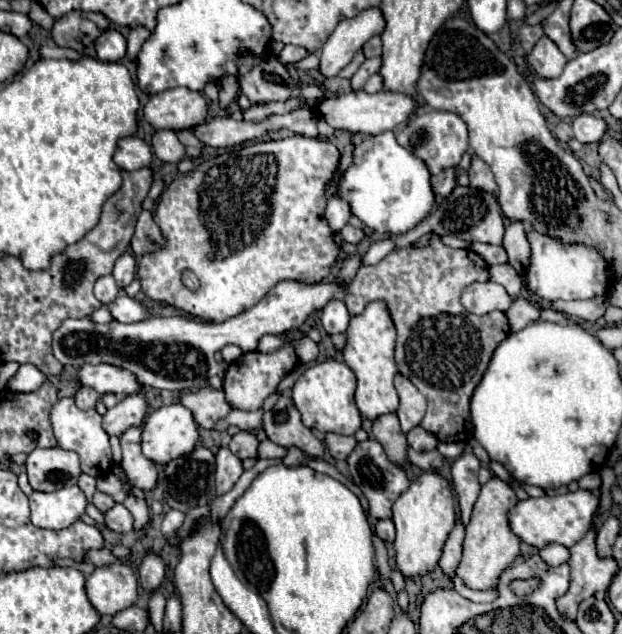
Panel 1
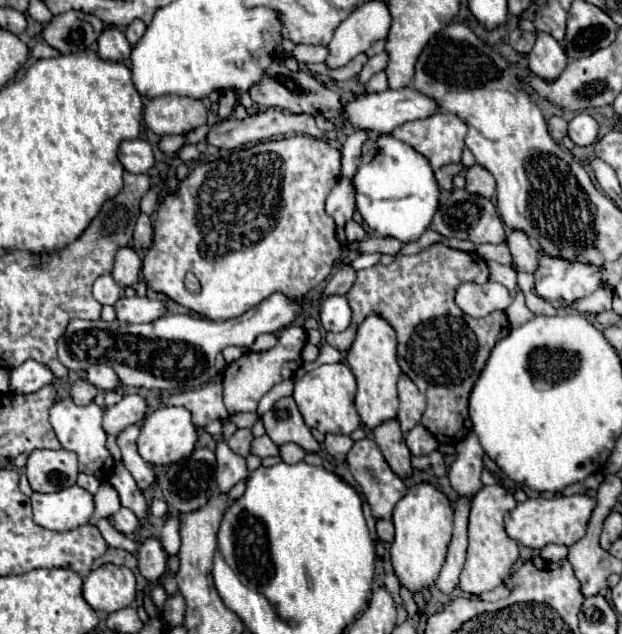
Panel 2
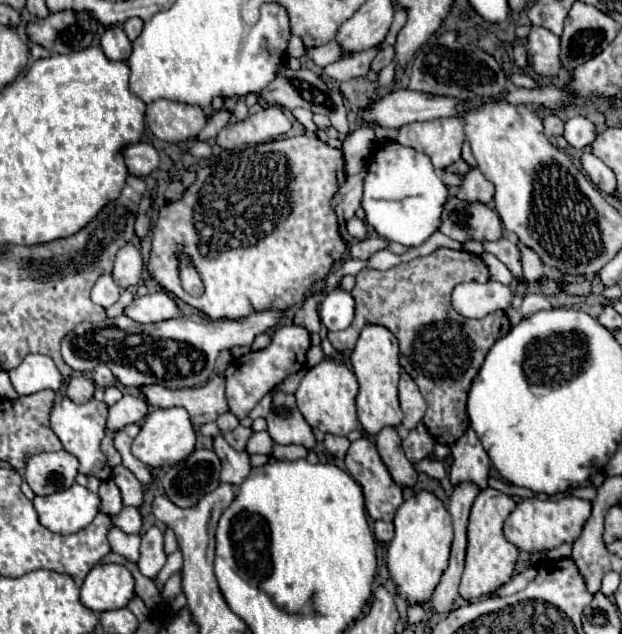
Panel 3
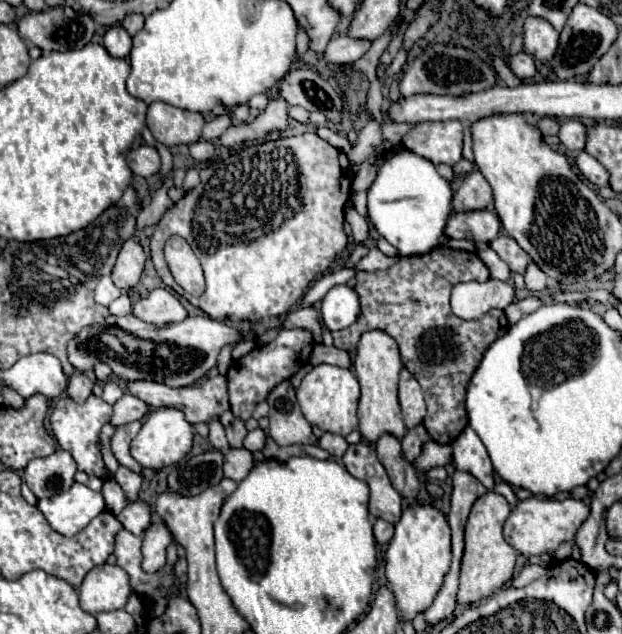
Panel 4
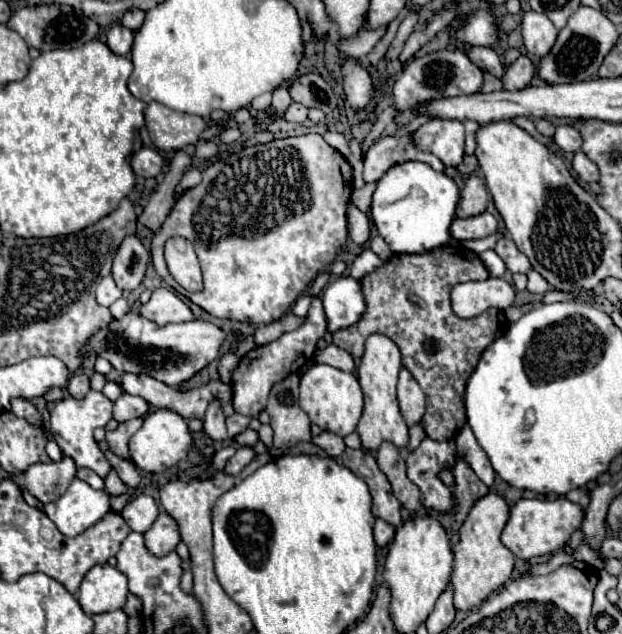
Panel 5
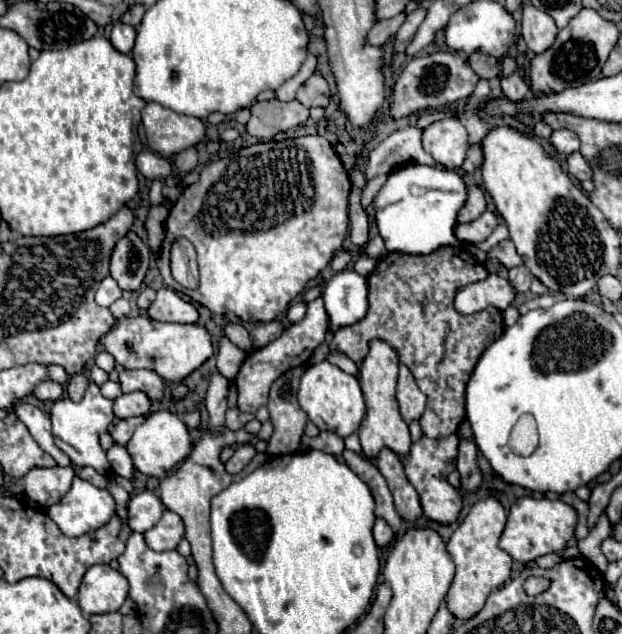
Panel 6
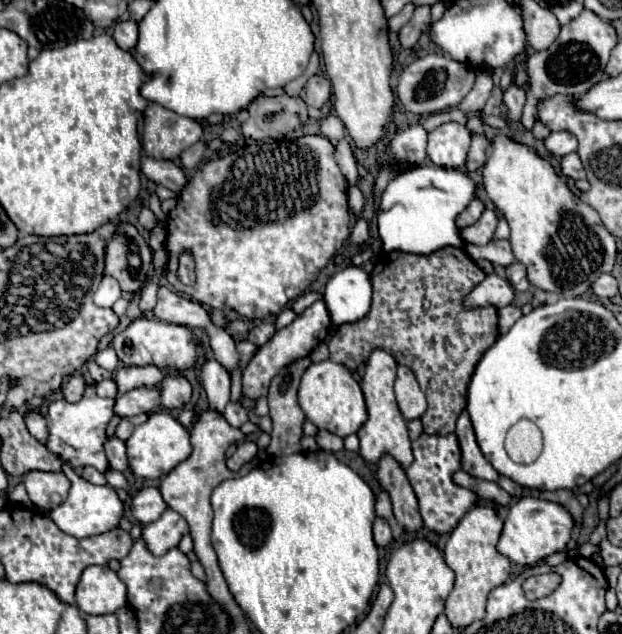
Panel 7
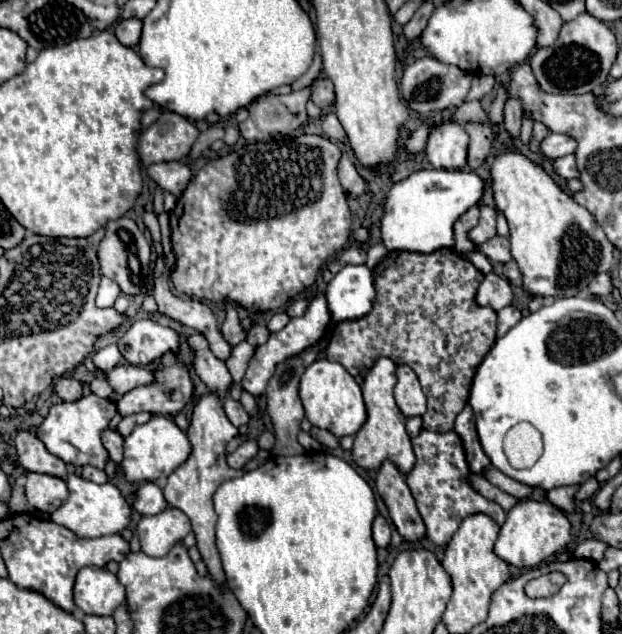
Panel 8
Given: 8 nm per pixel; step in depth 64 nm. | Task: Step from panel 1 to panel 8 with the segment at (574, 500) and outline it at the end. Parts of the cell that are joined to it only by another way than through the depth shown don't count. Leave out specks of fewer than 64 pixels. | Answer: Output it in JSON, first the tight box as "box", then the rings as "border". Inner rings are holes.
{"box":[494,498,570,568],"border":[[[526,498],[514,504],[506,514],[506,522],[500,528],[494,552],[512,566],[534,568],[542,560],[564,550],[568,542],[570,542],[570,520],[566,518],[566,514],[546,500],[536,502],[532,498]]]}

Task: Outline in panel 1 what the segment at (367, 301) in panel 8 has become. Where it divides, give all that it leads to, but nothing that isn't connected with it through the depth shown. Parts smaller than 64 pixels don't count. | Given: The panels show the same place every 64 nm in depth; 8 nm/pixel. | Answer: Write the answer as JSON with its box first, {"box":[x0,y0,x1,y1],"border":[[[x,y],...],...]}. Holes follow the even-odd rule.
{"box":[322,300,350,336],"border":[[[332,300],[332,302],[328,302],[324,306],[324,310],[322,310],[322,326],[330,336],[342,334],[348,328],[348,322],[350,322],[350,312],[348,312],[344,302]]]}

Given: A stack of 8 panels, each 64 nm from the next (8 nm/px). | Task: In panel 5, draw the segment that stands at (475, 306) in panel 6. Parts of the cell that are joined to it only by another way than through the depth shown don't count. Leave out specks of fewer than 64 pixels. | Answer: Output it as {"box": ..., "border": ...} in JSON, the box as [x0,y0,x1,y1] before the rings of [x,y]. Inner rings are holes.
{"box":[452,278,514,318],"border":[[[504,278],[464,282],[452,288],[452,310],[460,318],[476,318],[488,308],[506,310],[514,302],[514,286]]]}

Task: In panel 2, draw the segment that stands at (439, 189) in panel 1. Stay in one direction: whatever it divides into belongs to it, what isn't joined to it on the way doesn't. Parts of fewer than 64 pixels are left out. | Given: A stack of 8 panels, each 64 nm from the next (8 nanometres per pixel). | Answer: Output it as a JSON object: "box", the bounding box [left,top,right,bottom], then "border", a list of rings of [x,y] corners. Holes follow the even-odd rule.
{"box":[436,162,464,190],"border":[[[461,162],[456,164],[450,164],[450,166],[444,166],[438,174],[436,174],[436,182],[438,182],[438,186],[440,186],[440,190],[452,190],[454,188],[454,184],[452,184],[452,178],[460,172],[464,167]]]}

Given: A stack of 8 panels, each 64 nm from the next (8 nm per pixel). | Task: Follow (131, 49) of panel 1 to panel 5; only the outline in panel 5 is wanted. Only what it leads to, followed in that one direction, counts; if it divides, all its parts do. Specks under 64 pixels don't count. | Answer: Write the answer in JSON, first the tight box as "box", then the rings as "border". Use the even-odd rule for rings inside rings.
{"box":[122,10,146,32],"border":[[[130,10],[130,12],[126,12],[126,14],[124,14],[122,24],[124,24],[126,28],[130,28],[132,32],[136,32],[136,30],[142,26],[144,16],[146,16],[146,14],[144,14],[142,10]]]}

